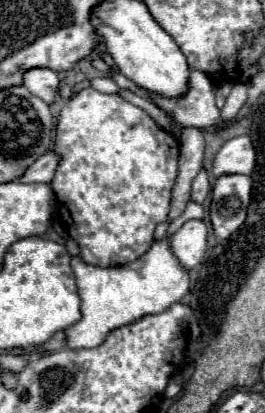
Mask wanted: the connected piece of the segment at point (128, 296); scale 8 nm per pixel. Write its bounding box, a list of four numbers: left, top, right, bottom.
[66,201,204,350]

